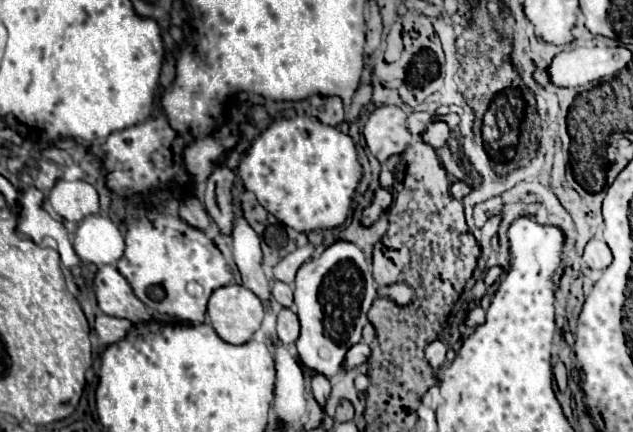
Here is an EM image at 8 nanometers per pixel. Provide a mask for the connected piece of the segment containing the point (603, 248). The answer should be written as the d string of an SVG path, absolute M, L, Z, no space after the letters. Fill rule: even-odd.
M593 241L593 245L585 247L585 263L591 265L591 267L597 267L597 269L605 269L609 263L611 263L611 255L607 253L607 245L603 241Z

